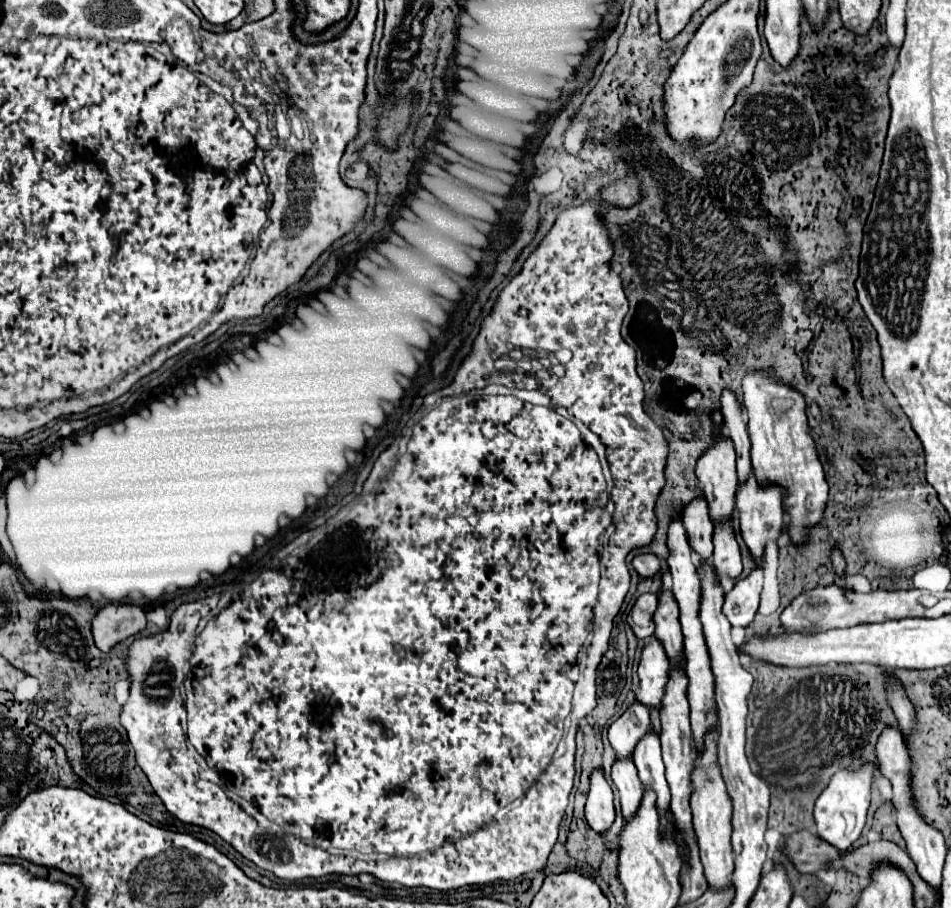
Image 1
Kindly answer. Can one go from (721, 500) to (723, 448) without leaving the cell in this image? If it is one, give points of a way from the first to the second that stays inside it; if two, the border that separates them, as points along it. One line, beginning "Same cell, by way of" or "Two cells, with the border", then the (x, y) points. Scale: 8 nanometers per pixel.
Same cell, by way of (724, 483)

